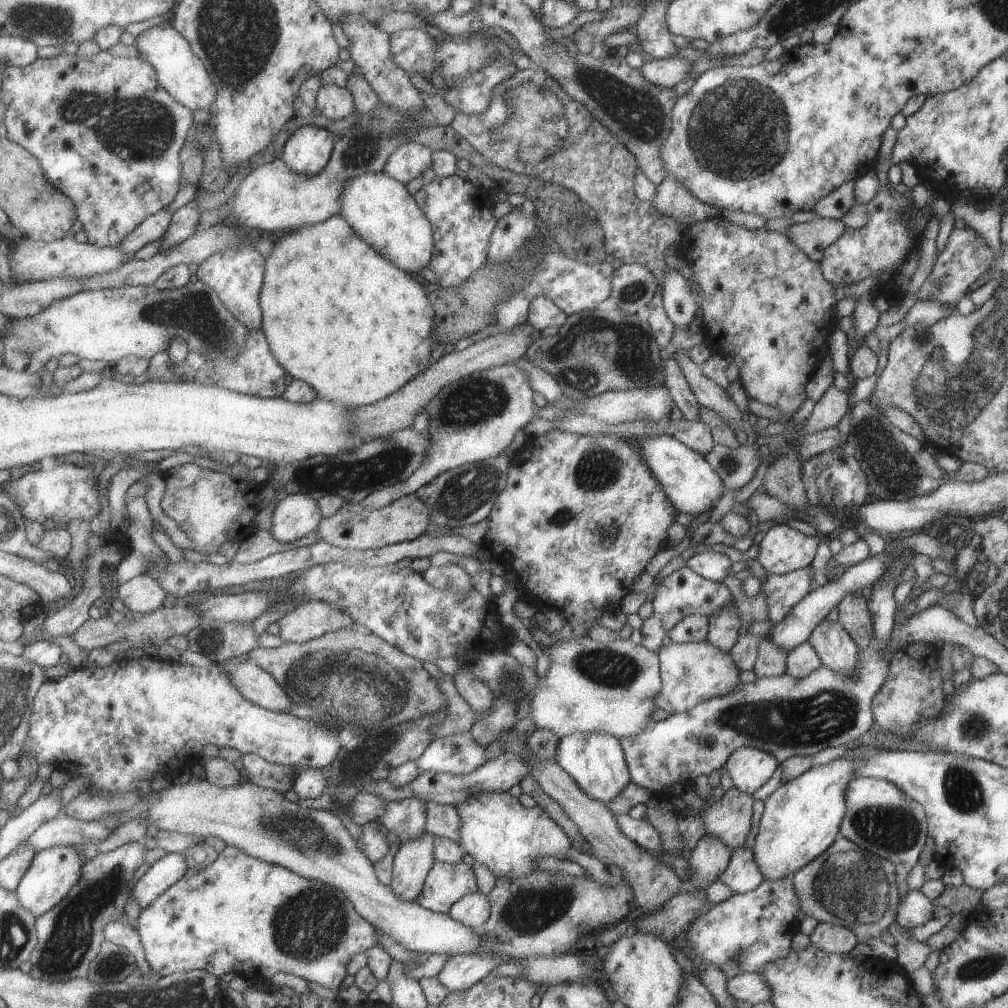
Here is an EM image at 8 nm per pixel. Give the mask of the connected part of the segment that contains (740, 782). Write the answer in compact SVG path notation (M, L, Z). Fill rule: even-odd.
M744 746L728 757L725 769L740 792L754 794L774 774L779 762L774 755L758 748Z

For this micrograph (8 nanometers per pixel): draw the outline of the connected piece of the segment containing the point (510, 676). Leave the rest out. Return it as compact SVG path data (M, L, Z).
M512 650L508 652L496 651L484 654L472 666L476 676L484 680L496 694L496 706L488 714L479 714L479 719L473 728L474 738L480 740L480 744L490 746L504 730L512 730L518 720L532 716L532 698L538 692L540 677L536 668L528 668L528 664L517 658Z

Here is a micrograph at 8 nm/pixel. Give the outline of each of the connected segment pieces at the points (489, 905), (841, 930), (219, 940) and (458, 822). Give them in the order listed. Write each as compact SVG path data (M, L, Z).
M482 891L472 893L454 904L450 914L472 928L483 929L493 915L493 901Z
M826 922L818 923L809 937L814 946L830 954L849 954L859 943L857 936L848 928Z
M230 845L221 852L220 858L214 864L204 868L204 870L191 866L186 876L178 884L170 887L170 890L167 890L160 898L156 898L156 902L152 902L148 908L143 908L138 929L140 934L142 934L142 940L147 950L148 962L152 966L152 970L159 973L162 977L200 969L210 972L212 976L221 977L231 972L241 976L244 974L252 974L252 976L260 974L265 980L270 980L278 972L287 972L290 975L300 976L310 982L318 982L318 984L334 992L338 992L343 987L342 984L344 984L344 980L348 976L348 964L350 964L352 958L357 954L368 952L371 948L378 945L381 940L378 927L374 926L372 921L366 920L366 917L362 916L361 912L358 912L356 904L350 900L349 896L346 896L345 892L342 892L341 888L330 886L321 880L306 878L297 872L292 872L290 868L285 866L278 866L278 864L254 858L254 856L250 856L250 853L244 852L241 848Z
M436 800L426 801L429 812L429 831L432 834L442 837L450 837L462 843L462 822L461 812L457 806L440 804Z

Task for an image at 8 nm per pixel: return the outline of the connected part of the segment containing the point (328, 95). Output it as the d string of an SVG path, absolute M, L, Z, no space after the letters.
M323 84L318 92L317 107L328 118L342 120L356 112L356 98L348 88Z

